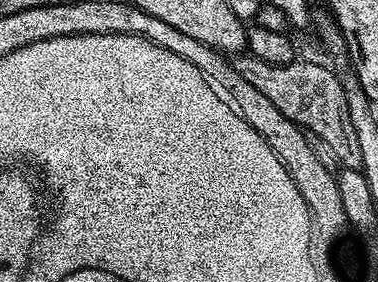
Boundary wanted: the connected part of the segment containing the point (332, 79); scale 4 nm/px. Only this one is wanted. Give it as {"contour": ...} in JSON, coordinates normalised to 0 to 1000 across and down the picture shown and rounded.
{"contour":[[[661,191],[635,195],[619,234],[646,284],[664,298],[672,330],[690,333],[701,362],[728,369],[759,426],[815,468],[831,493],[852,489],[881,528],[910,599],[952,603],[950,496],[939,496],[939,454],[929,454],[929,397],[918,397],[915,333],[899,266],[878,241],[839,223],[778,209],[765,230],[717,230]]]}

